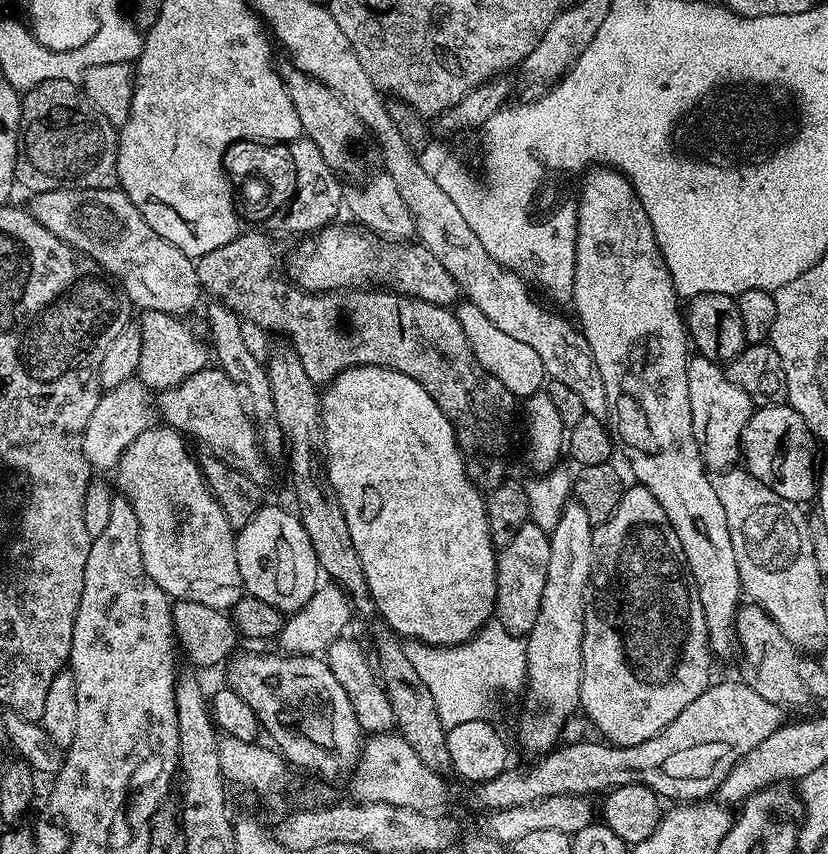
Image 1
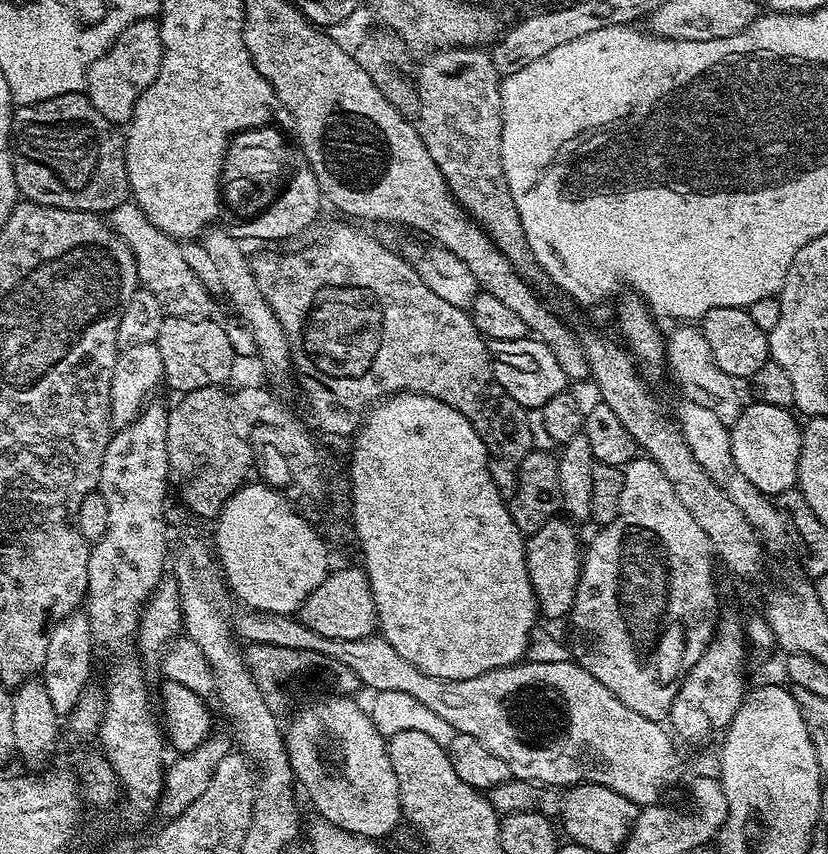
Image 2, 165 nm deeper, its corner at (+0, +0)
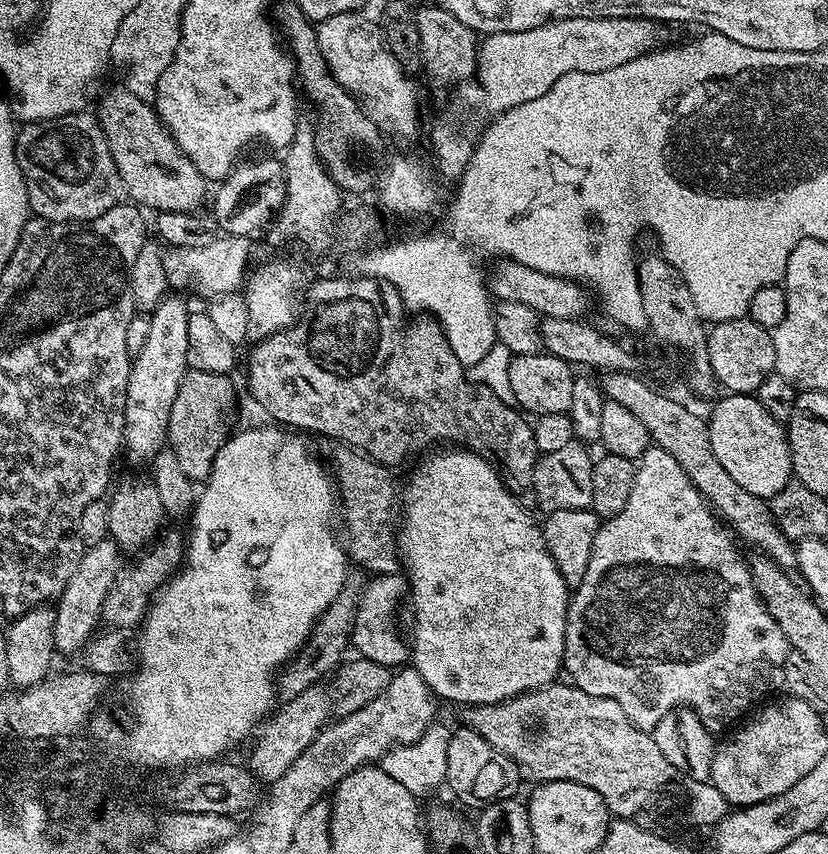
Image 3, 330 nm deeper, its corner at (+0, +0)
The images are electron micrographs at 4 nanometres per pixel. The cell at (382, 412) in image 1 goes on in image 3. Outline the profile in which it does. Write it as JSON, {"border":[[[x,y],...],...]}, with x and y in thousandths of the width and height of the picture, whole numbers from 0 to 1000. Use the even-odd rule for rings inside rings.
{"border":[[[536,522],[533,525],[536,525],[533,529],[527,529],[528,527],[518,528],[516,533],[506,540],[508,543],[493,557],[493,568],[490,568],[489,571],[487,568],[486,571],[486,612],[481,618],[481,641],[483,643],[486,665],[490,671],[490,678],[495,690],[495,704],[498,703],[499,710],[502,711],[502,746],[496,746],[495,749],[495,778],[496,781],[502,783],[505,789],[510,789],[510,799],[514,799],[514,803],[522,809],[523,816],[530,817],[533,821],[535,821],[534,819],[542,820],[543,823],[551,824],[550,827],[564,827],[566,824],[600,824],[607,820],[621,817],[632,810],[639,810],[646,806],[658,806],[661,801],[668,800],[668,797],[675,793],[671,790],[678,790],[681,775],[681,748],[684,747],[684,724],[686,722],[688,690],[686,683],[679,677],[679,672],[674,672],[674,663],[669,658],[669,653],[659,639],[653,615],[649,612],[649,610],[646,614],[646,611],[643,610],[641,602],[638,601],[641,598],[639,598],[634,591],[629,590],[628,587],[622,585],[618,582],[616,574],[606,564],[606,560],[597,552],[593,543],[588,543],[576,529],[568,529],[563,525],[554,522]]]}

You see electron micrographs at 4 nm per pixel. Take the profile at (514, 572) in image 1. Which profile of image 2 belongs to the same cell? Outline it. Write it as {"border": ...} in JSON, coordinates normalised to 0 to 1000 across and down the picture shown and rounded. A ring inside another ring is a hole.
{"border":[[[668,607],[655,621],[636,629],[635,667],[640,672],[640,686],[647,697],[647,710],[653,722],[676,726],[687,720],[696,704],[696,692],[703,664],[703,632],[696,629],[697,615],[685,607]]]}

